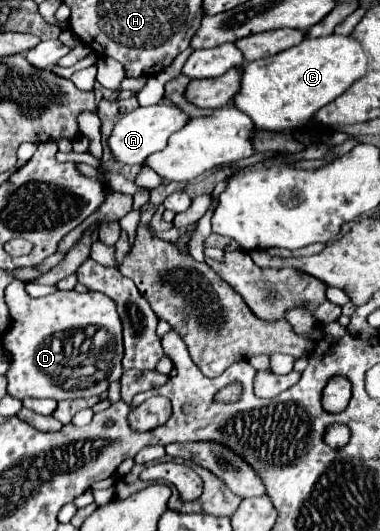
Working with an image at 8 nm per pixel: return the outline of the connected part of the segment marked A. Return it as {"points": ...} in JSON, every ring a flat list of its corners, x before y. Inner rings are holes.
{"points":[[154,104,154,106,146,106,146,108,136,108,130,114,122,116,122,120,116,124,116,128,112,130,112,136,108,138,108,146,114,154,114,158,122,164,144,164,144,160,162,150,168,142,168,138,178,132,180,128,184,128,188,124,190,116,186,112,182,112,178,106,174,104]]}

